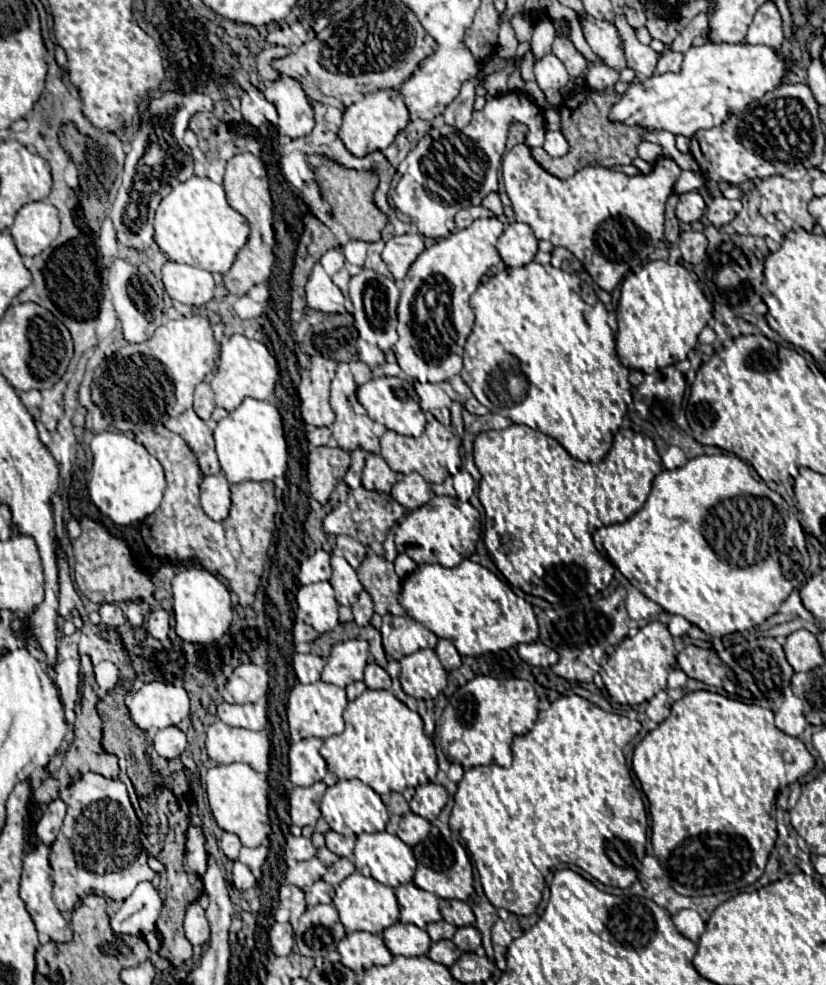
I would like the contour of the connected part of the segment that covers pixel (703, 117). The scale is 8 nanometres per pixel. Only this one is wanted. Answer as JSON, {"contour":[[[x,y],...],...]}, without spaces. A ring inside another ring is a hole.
{"contour":[[[704,43],[700,47],[690,47],[684,53],[684,61],[680,65],[678,73],[662,73],[652,75],[644,81],[632,83],[620,97],[616,105],[612,105],[608,119],[618,121],[624,125],[638,125],[642,129],[666,129],[674,135],[692,137],[698,129],[710,129],[724,123],[730,115],[736,115],[738,111],[744,111],[750,101],[760,99],[766,91],[772,91],[782,83],[786,73],[784,61],[778,57],[778,53],[766,45],[748,45],[748,43]]]}

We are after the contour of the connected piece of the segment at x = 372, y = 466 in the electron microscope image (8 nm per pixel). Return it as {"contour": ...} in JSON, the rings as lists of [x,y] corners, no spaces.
{"contour":[[[374,453],[366,455],[366,465],[364,465],[364,473],[362,473],[362,485],[366,489],[390,493],[390,489],[398,481],[398,477],[400,475],[394,473],[380,455],[374,455]]]}

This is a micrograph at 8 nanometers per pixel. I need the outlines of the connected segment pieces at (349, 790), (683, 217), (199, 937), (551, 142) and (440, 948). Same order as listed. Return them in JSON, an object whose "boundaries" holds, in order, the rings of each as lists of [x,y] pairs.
{"boundaries":[[[[350,779],[350,781],[338,781],[336,785],[328,787],[322,801],[320,801],[320,811],[322,817],[328,821],[330,829],[342,835],[350,833],[374,833],[374,831],[382,831],[388,823],[388,811],[380,799],[378,793],[374,793],[368,785],[364,785],[358,779]]],[[[690,191],[690,193],[682,193],[678,195],[678,205],[676,205],[676,215],[680,221],[684,223],[694,223],[698,221],[704,211],[706,211],[706,203],[704,199],[700,197],[698,191]]],[[[198,901],[188,905],[188,909],[186,909],[184,931],[186,931],[186,937],[192,945],[204,945],[210,941],[210,925],[208,925],[204,909],[200,907]]],[[[546,131],[544,149],[552,157],[562,157],[568,151],[568,143],[566,143],[566,139],[564,139],[564,135],[560,131]]],[[[442,939],[438,943],[432,943],[432,947],[430,947],[430,951],[426,955],[430,959],[434,959],[436,963],[442,963],[442,965],[450,967],[450,965],[454,965],[458,961],[458,957],[462,955],[462,951],[458,947],[454,947],[452,941]]]]}

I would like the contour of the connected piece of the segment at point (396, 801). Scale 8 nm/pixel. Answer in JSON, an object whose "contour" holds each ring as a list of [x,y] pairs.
{"contour":[[[394,791],[384,797],[384,803],[386,803],[390,815],[406,815],[410,811],[406,799],[400,793],[394,793]]]}

